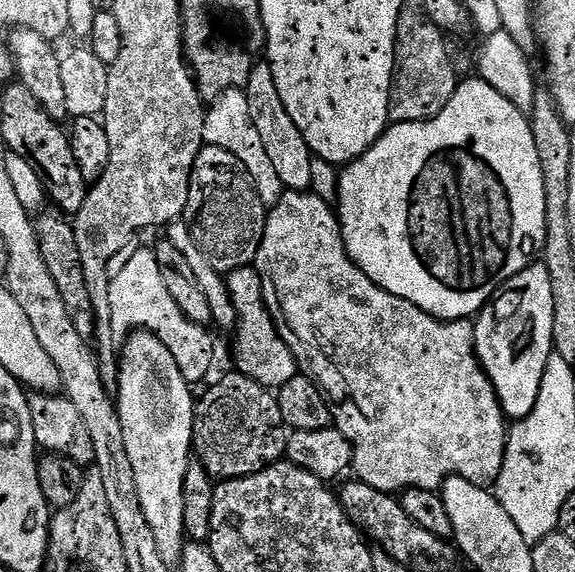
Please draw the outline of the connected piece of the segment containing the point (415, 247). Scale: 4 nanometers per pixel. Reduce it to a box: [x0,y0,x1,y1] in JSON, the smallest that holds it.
[336,76,546,320]

